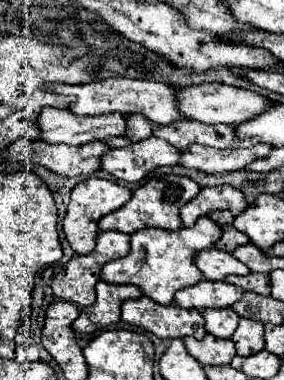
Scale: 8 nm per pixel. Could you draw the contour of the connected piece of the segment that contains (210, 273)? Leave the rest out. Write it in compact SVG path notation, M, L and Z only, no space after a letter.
M210 247L200 251L196 257L196 265L208 281L224 281L228 275L248 275L250 269L238 261L232 253Z

